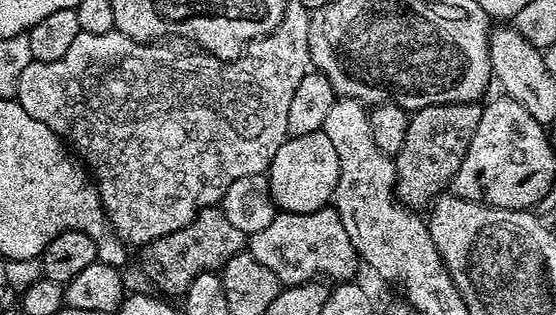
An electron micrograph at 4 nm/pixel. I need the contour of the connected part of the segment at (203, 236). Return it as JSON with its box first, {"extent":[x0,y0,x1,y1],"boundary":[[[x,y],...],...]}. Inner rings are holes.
{"extent":[139,205,247,296],"boundary":[[[220,205],[208,206],[198,212],[195,220],[191,220],[183,228],[167,232],[167,236],[159,236],[140,247],[139,265],[149,278],[154,291],[165,296],[171,296],[169,294],[184,296],[191,280],[195,280],[195,276],[199,276],[202,270],[221,271],[227,260],[242,253],[246,246],[247,235],[239,232],[239,228],[233,227],[227,221],[227,216],[223,216]]]}

